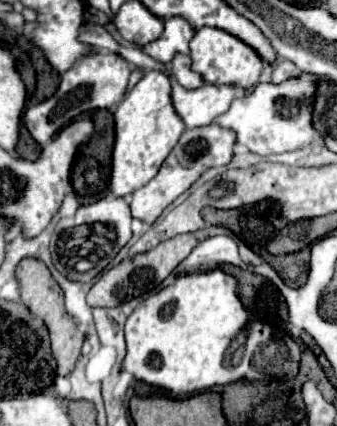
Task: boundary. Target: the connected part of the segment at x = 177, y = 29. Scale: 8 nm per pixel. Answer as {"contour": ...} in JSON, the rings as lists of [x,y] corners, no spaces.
{"contour":[[[173,16],[169,20],[165,20],[163,36],[159,40],[143,46],[143,50],[151,58],[167,64],[173,58],[173,54],[189,52],[189,42],[191,42],[193,34],[195,32],[193,32],[193,28],[189,28],[187,20],[181,20],[181,16]]]}

